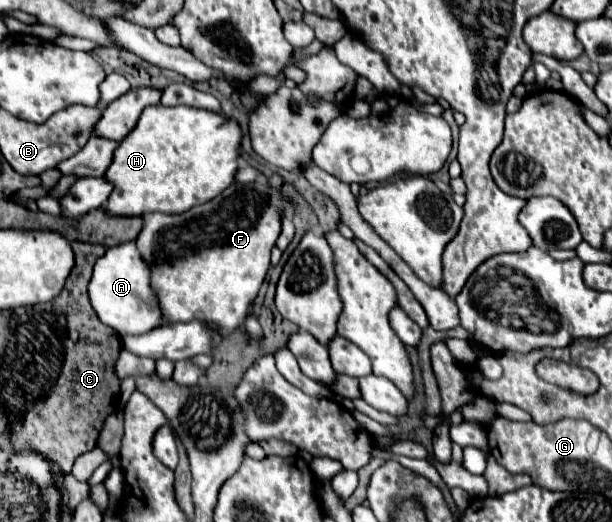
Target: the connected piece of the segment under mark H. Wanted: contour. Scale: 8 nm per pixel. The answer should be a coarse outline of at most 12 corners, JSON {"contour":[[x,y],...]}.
{"contour":[[147,106],[105,176],[111,214],[179,214],[237,172],[241,128]]}

